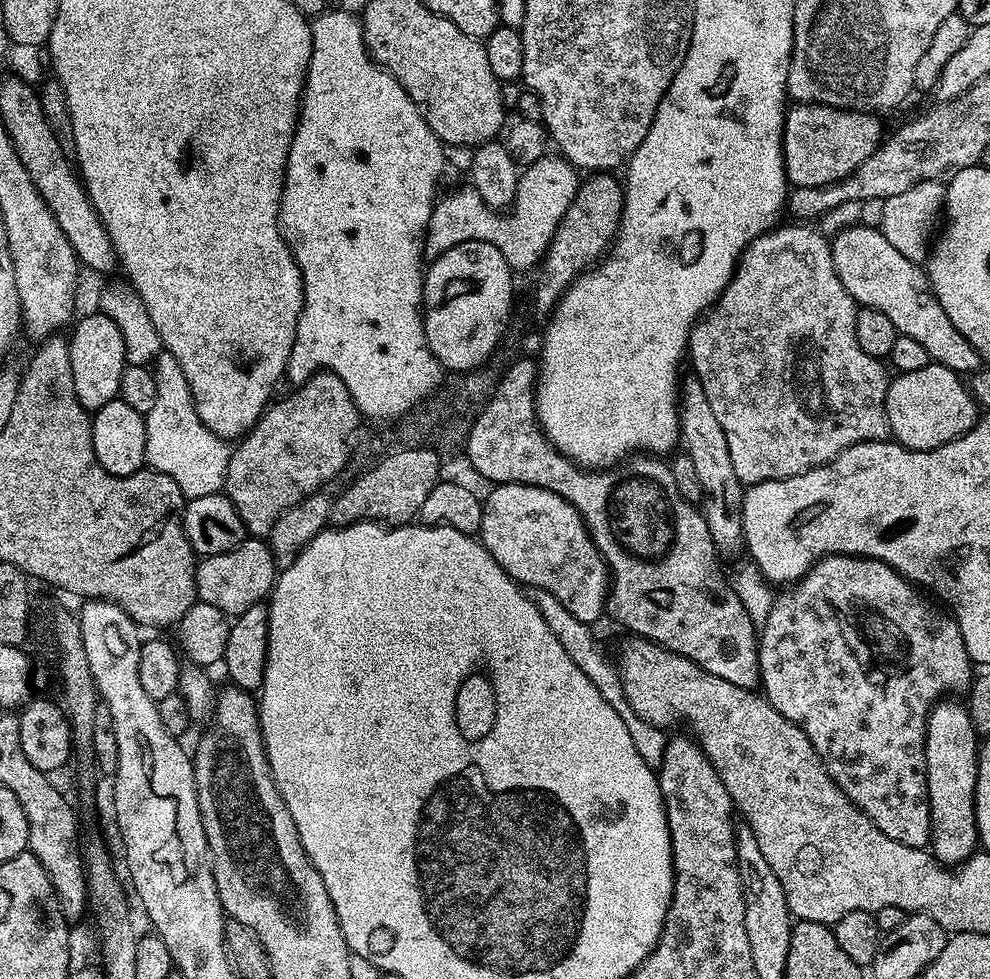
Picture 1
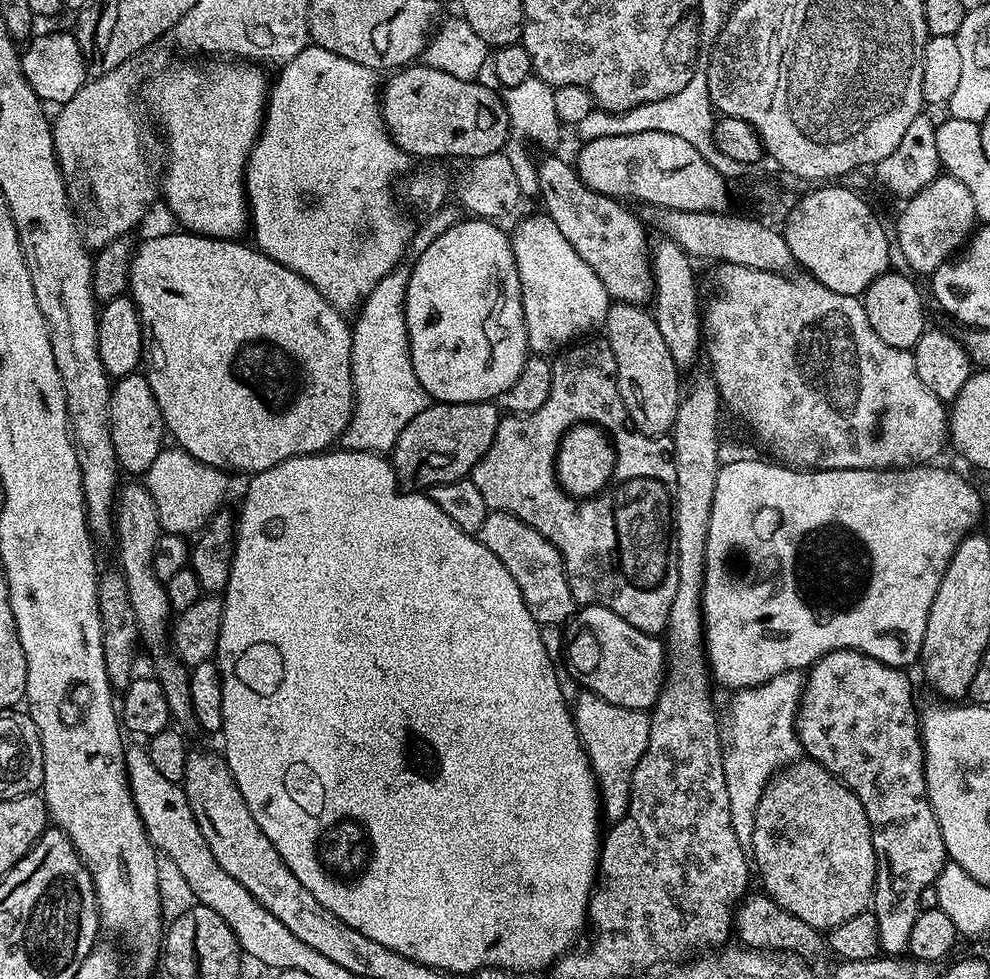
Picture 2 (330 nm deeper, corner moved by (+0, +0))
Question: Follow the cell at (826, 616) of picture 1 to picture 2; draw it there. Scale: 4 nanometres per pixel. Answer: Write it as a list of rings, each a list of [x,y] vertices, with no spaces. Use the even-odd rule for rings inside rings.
[[[831,652],[813,664],[807,673],[798,713],[803,751],[826,771],[835,774],[863,802],[868,820],[872,823],[872,841],[876,851],[876,890],[872,894],[872,904],[880,927],[880,947],[888,954],[907,953],[910,926],[914,926],[916,913],[921,911],[922,890],[935,884],[948,860],[942,830],[928,797],[920,716],[912,701],[912,684],[908,681],[908,674],[905,669],[886,666],[878,662],[878,658],[861,652]]]

